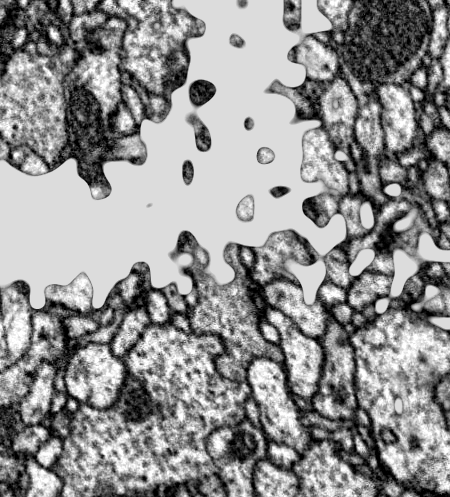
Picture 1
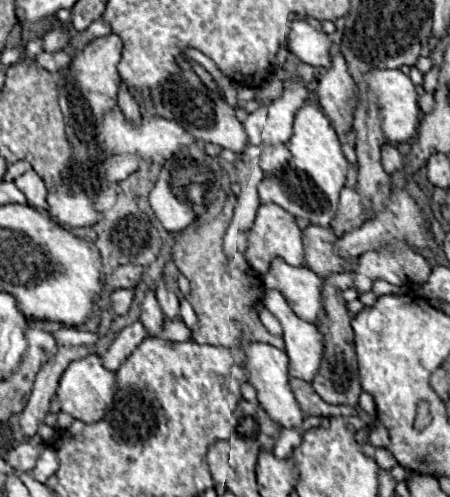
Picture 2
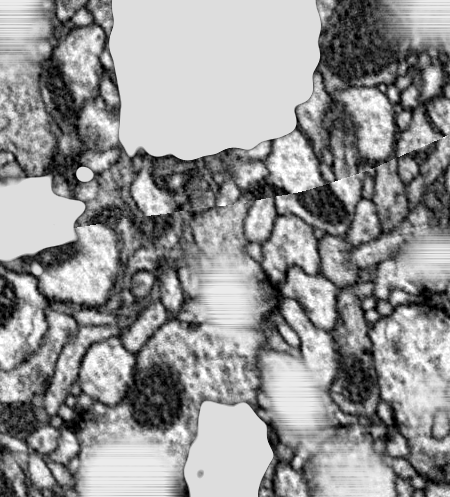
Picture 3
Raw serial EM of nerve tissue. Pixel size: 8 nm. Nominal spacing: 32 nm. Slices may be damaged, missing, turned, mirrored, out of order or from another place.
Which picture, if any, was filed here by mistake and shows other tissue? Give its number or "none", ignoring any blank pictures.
none

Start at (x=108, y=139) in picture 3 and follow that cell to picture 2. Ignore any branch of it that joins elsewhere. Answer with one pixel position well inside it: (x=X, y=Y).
(x=155, y=138)

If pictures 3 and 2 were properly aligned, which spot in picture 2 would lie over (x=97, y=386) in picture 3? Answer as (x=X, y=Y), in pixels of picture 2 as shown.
(x=75, y=404)

